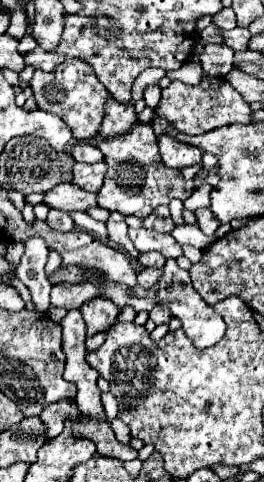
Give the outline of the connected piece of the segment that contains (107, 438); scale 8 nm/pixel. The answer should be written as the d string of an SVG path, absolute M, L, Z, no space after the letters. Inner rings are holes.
M78 417L78 419L80 419L80 425L76 425L76 429L80 429L80 433L84 433L84 437L88 437L90 441L96 443L98 453L116 457L120 461L132 461L138 457L136 449L132 449L130 445L124 445L116 439L108 421L96 423L96 421L88 421L86 417Z

